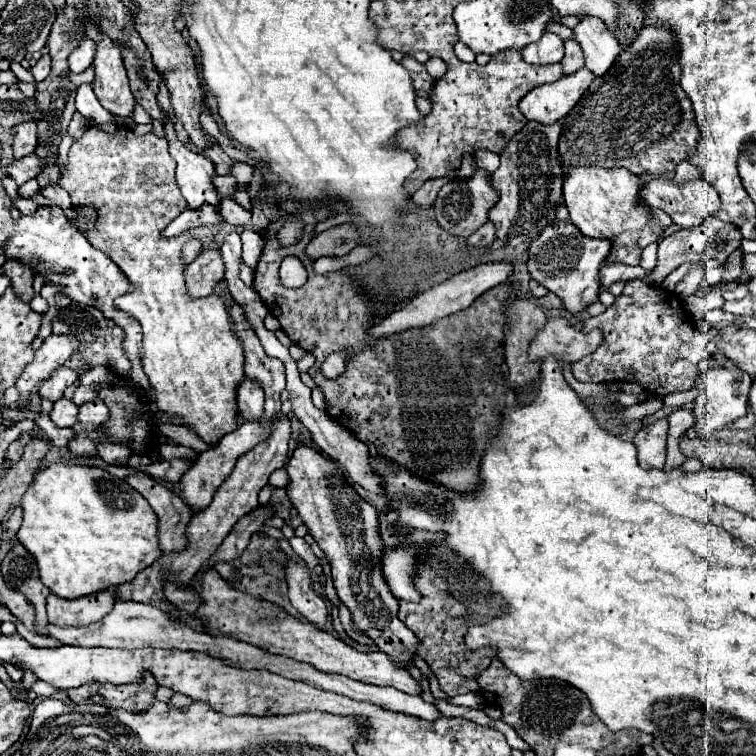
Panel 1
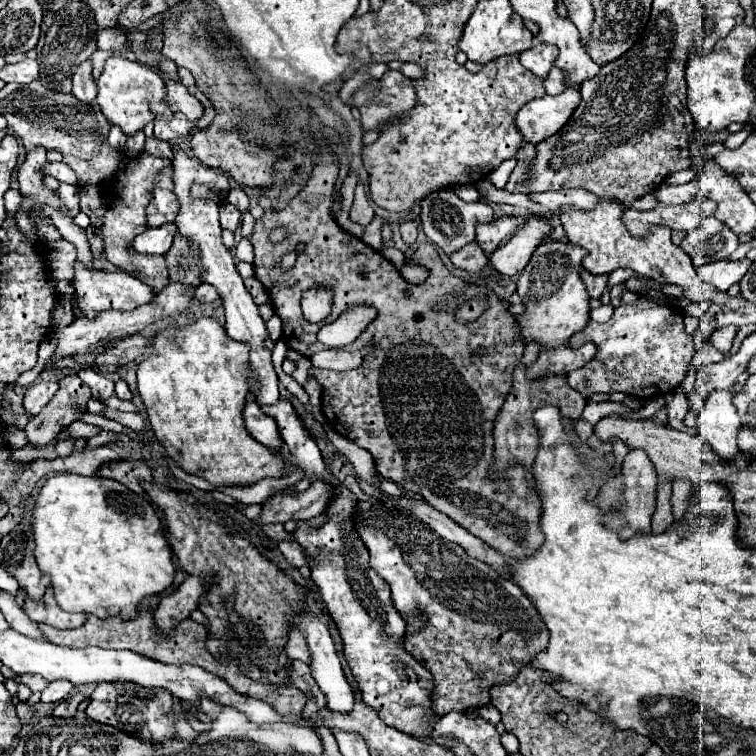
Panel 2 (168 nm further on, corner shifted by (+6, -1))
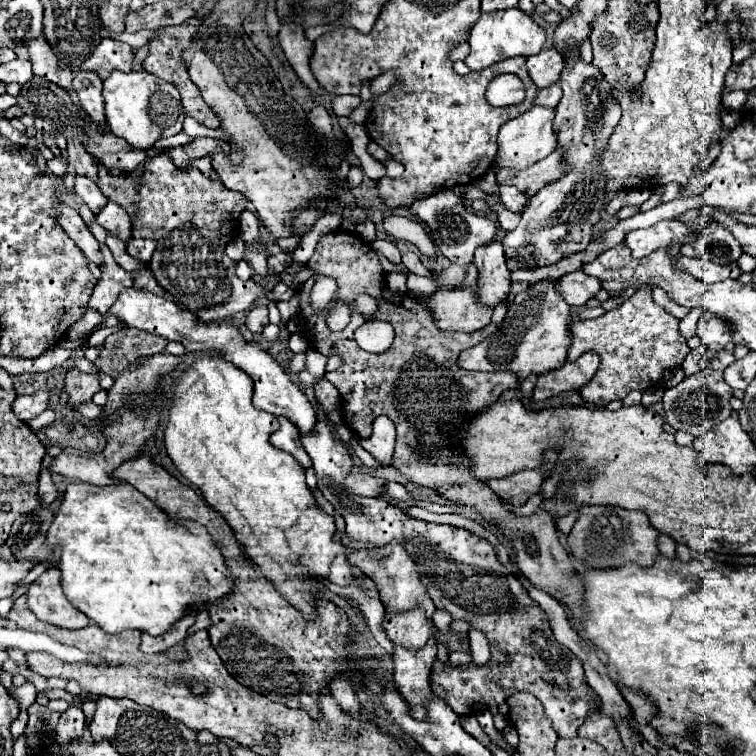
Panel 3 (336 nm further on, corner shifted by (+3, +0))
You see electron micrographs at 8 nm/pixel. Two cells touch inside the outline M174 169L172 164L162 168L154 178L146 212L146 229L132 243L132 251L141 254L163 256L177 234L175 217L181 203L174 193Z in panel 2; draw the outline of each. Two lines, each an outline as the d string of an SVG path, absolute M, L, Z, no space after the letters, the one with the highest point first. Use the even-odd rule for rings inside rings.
M172 164L162 168L154 178L146 212L146 228L175 224L181 203L174 193L174 169Z
M176 224L146 228L135 237L131 250L141 254L163 256L170 249L176 234Z

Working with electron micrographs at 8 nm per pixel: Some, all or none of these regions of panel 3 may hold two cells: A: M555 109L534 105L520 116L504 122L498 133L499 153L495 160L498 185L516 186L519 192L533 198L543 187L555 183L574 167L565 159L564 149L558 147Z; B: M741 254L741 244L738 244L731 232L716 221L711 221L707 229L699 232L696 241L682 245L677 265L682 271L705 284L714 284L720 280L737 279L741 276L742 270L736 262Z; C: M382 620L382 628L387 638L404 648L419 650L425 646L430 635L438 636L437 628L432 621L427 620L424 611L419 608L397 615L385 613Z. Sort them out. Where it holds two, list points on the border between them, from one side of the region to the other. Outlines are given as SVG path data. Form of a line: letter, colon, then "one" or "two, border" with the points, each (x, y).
A: two, border (557, 146), (546, 156), (536, 159), (524, 168), (501, 167), (497, 169)
B: two, border (680, 255), (701, 257), (720, 264), (735, 261)
C: one

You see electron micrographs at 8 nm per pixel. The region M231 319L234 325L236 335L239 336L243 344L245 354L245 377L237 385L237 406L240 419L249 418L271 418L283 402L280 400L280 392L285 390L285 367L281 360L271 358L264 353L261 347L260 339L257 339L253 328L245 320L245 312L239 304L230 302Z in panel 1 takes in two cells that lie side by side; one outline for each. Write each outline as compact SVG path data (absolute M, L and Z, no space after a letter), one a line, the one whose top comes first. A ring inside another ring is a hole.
M230 302L231 319L236 335L243 344L245 354L245 376L255 378L265 392L264 412L262 418L271 418L283 402L280 400L280 392L285 390L285 367L281 360L271 358L264 353L260 339L257 339L253 328L245 320L245 312L239 304Z
M245 376L237 385L236 395L240 419L262 418L265 392L261 382Z

